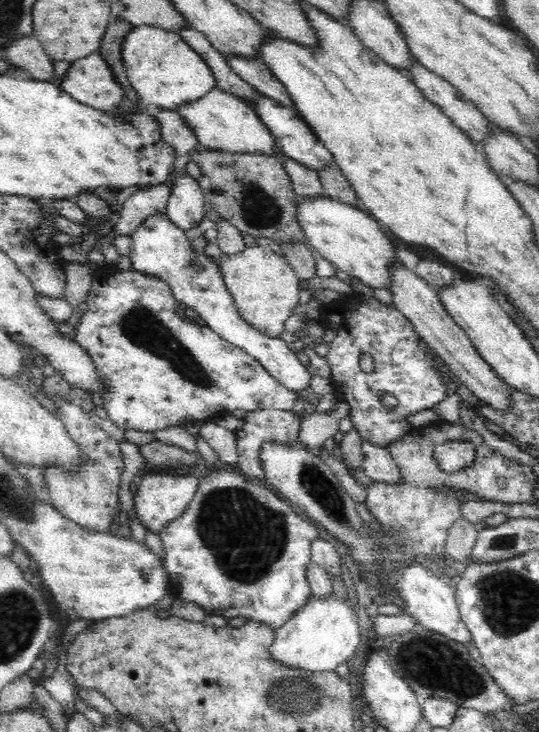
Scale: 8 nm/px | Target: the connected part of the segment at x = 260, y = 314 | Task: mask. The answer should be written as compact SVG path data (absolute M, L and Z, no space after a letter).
M254 246L232 256L225 255L220 271L240 315L255 329L268 337L276 338L284 332L287 321L298 306L300 279L285 256L276 254L270 248Z

